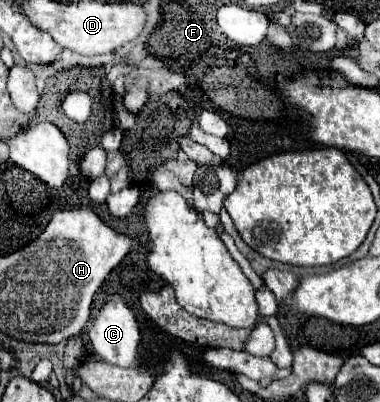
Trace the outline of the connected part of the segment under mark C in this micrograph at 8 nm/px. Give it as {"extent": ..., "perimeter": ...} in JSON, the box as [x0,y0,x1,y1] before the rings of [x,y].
{"extent":[88,294,140,368],"perimeter":[[[112,294],[108,298],[108,302],[102,306],[102,310],[98,312],[92,328],[88,330],[88,338],[92,348],[96,350],[96,354],[116,366],[126,366],[132,368],[138,364],[138,344],[140,344],[140,326],[138,320],[134,316],[134,312],[128,308],[128,304],[124,302],[124,298],[120,294]]]}

